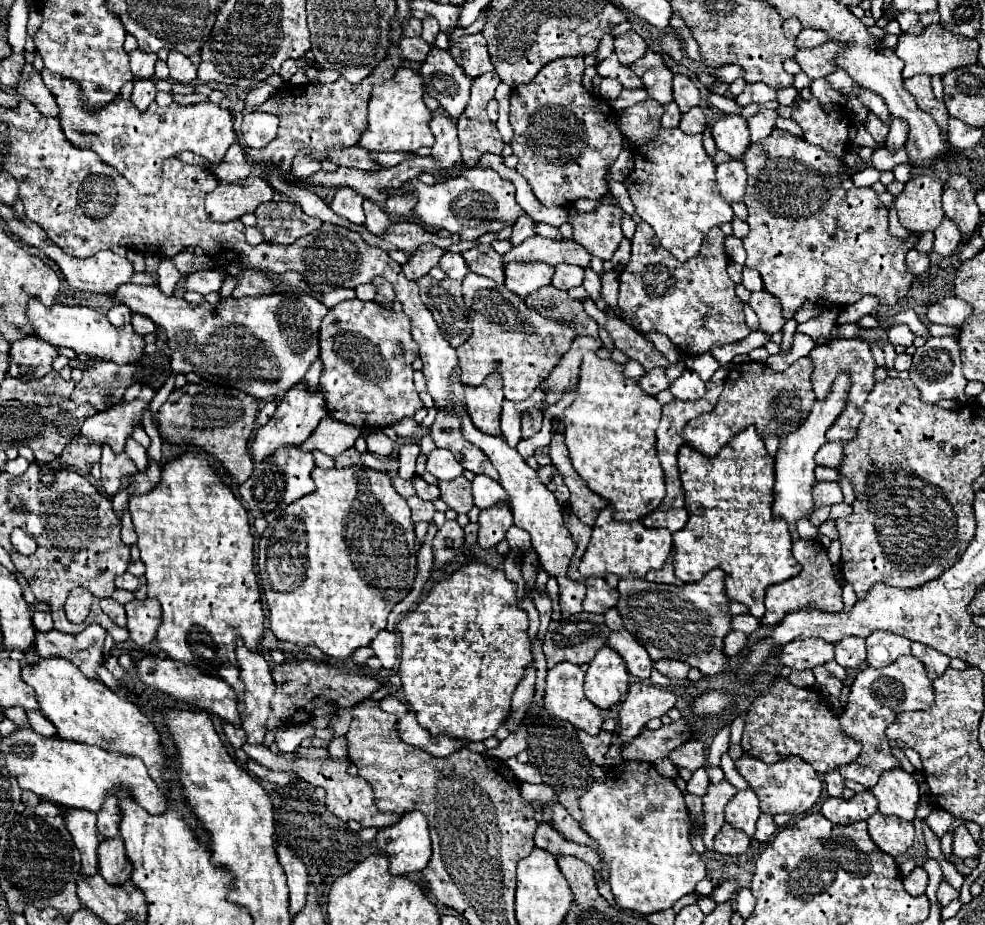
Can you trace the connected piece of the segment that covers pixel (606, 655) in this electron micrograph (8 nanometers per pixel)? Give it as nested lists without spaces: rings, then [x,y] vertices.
[[[604,646],[590,662],[584,680],[584,694],[594,706],[608,710],[626,698],[628,678],[630,674],[622,656],[616,650]]]

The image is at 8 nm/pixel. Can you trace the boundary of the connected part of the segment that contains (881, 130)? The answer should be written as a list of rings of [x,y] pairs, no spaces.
[[[868,114],[868,118],[866,118],[866,122],[864,122],[864,126],[866,126],[866,130],[872,134],[872,138],[876,140],[876,142],[884,142],[884,138],[888,136],[888,128],[882,124],[882,120],[876,116],[876,114]]]

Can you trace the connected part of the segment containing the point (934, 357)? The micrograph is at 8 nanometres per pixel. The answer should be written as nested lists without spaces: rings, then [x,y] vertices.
[[[930,336],[926,340],[924,346],[916,348],[914,354],[914,362],[910,368],[910,380],[918,386],[918,390],[922,392],[922,400],[936,404],[942,398],[954,398],[960,400],[964,398],[964,388],[966,388],[966,378],[962,374],[962,358],[960,358],[962,350],[958,344],[958,338],[954,336]]]

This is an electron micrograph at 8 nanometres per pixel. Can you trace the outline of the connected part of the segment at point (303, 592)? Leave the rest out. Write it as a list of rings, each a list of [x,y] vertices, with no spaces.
[[[350,466],[350,468],[314,468],[312,480],[316,482],[316,492],[296,500],[286,508],[286,514],[282,514],[276,522],[270,522],[266,530],[262,532],[258,540],[258,582],[264,590],[268,610],[270,610],[270,628],[278,640],[296,644],[296,646],[316,646],[326,656],[346,660],[356,648],[368,646],[378,632],[386,628],[386,618],[392,612],[392,608],[408,596],[414,578],[416,578],[416,552],[414,552],[414,524],[410,520],[410,508],[406,500],[394,490],[392,478],[388,472],[378,472],[368,466]]]

